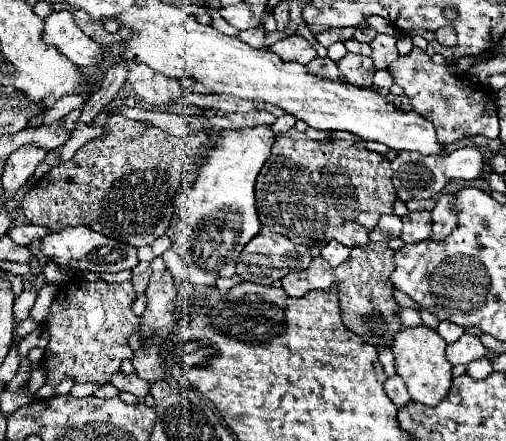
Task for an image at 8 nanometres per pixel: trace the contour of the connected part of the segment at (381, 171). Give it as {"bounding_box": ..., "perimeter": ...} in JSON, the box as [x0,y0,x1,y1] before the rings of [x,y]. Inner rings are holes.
{"bounding_box":[255,130,397,248],"perimeter":[[[291,130],[289,136],[279,136],[273,142],[271,148],[271,156],[267,158],[267,162],[263,164],[259,176],[257,176],[257,184],[255,184],[255,198],[257,198],[257,212],[259,212],[259,220],[261,224],[273,228],[275,232],[287,236],[289,240],[293,240],[295,244],[303,244],[303,246],[317,246],[323,248],[329,240],[337,240],[343,246],[363,246],[367,244],[367,234],[373,230],[373,226],[377,224],[381,214],[391,214],[393,210],[393,202],[397,200],[395,188],[391,184],[391,166],[389,160],[385,156],[381,156],[379,152],[373,150],[365,150],[359,146],[343,146],[341,142],[329,142],[329,144],[319,144],[313,142],[313,146],[309,146],[309,142],[303,144],[305,134],[295,134],[297,130]],[[303,168],[311,170],[311,174],[307,174],[303,178]]]}

